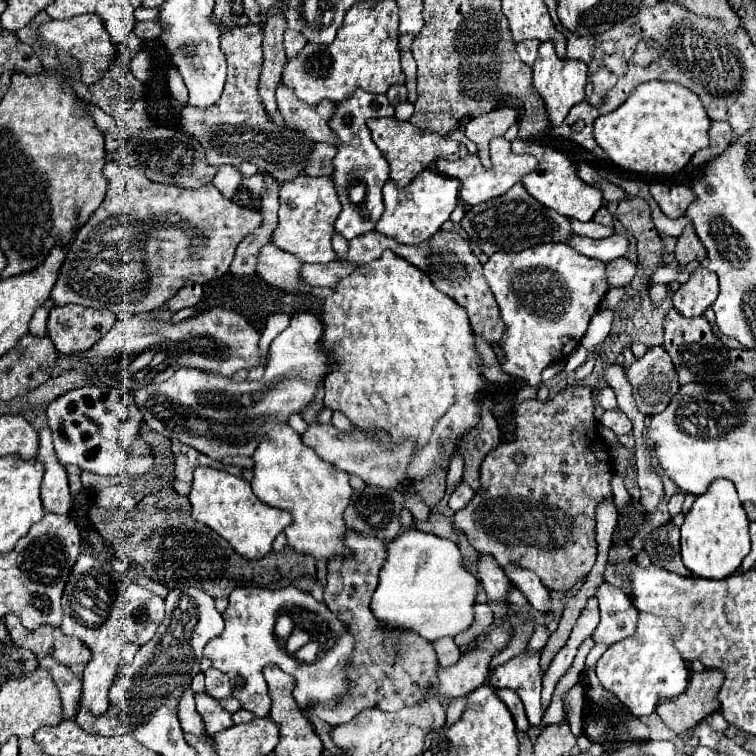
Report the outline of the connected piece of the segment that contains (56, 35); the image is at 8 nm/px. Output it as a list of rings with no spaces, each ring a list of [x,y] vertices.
[[[92,13],[76,15],[76,17],[66,19],[66,21],[48,21],[48,23],[38,27],[38,33],[44,41],[52,43],[56,49],[64,51],[66,55],[70,55],[78,61],[78,67],[82,73],[82,83],[86,83],[86,85],[96,83],[106,73],[106,69],[112,63],[112,57],[116,53],[100,17],[92,15]]]

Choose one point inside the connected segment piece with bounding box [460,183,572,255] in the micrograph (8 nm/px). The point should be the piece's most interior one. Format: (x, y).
(515, 221)

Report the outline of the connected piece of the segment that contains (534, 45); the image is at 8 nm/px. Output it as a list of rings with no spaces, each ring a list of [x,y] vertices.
[[[530,39],[530,41],[520,41],[516,45],[516,51],[520,55],[520,59],[526,63],[526,65],[532,65],[534,59],[536,59],[536,51],[538,51],[538,41],[536,39]]]

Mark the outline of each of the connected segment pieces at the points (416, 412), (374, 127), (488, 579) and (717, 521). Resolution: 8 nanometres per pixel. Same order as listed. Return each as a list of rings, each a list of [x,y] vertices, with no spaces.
[[[384,251],[380,259],[374,259],[368,265],[356,267],[350,275],[346,275],[336,287],[330,287],[332,293],[328,297],[322,299],[322,309],[320,309],[320,321],[324,325],[324,333],[322,333],[322,349],[328,353],[328,359],[332,363],[332,371],[324,377],[324,405],[330,407],[332,411],[342,411],[350,423],[354,423],[356,427],[364,427],[364,429],[384,429],[392,435],[392,439],[404,439],[404,437],[412,437],[418,445],[416,455],[412,459],[412,463],[408,465],[406,477],[408,481],[418,481],[426,475],[430,475],[436,467],[448,467],[450,457],[454,455],[454,445],[458,445],[458,439],[470,431],[476,423],[478,423],[478,393],[482,393],[486,379],[480,373],[480,357],[476,353],[474,347],[474,335],[470,329],[470,321],[466,317],[466,311],[448,295],[444,295],[442,291],[438,291],[432,283],[432,279],[428,279],[428,275],[424,275],[418,267],[414,267],[412,263],[408,263],[406,259],[394,255],[392,251]]]
[[[396,117],[370,119],[366,125],[372,131],[372,139],[374,139],[376,147],[382,151],[382,155],[390,163],[390,179],[394,179],[400,189],[406,187],[434,159],[446,157],[446,155],[458,151],[458,143],[456,141],[452,141],[448,137],[442,137],[442,135],[436,135],[436,133],[430,133],[430,131],[420,131],[410,121],[398,121]]]
[[[478,555],[478,579],[488,593],[488,599],[494,603],[506,601],[506,591],[510,589],[510,581],[504,575],[502,567],[492,559],[492,555]]]
[[[716,479],[706,493],[698,495],[682,523],[682,561],[696,575],[706,579],[724,579],[738,571],[750,551],[748,517],[736,495],[732,481]]]

